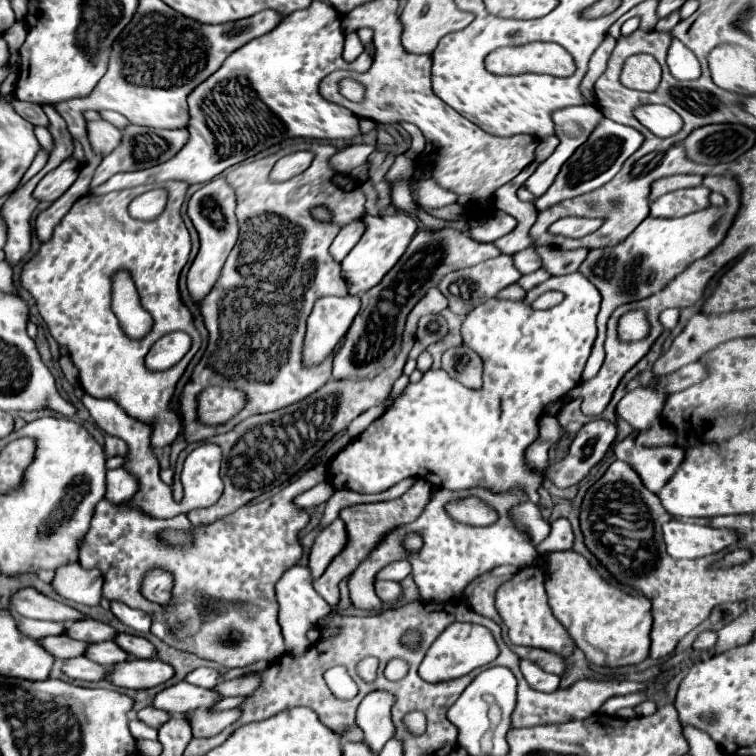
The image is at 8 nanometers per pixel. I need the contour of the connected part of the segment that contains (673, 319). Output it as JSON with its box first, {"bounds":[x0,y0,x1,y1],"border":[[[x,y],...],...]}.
{"bounds":[660,310,680,330],"border":[[[664,310],[660,314],[660,324],[666,328],[666,330],[672,330],[676,324],[678,324],[678,316],[680,316],[680,310]]]}

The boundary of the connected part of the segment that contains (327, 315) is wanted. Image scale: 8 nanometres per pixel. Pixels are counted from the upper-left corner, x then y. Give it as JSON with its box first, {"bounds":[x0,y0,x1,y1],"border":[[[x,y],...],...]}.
{"bounds":[304,296,360,366],"border":[[[324,296],[316,300],[312,314],[308,316],[308,332],[304,344],[304,364],[314,366],[322,362],[344,332],[350,328],[354,316],[360,310],[358,296]]]}

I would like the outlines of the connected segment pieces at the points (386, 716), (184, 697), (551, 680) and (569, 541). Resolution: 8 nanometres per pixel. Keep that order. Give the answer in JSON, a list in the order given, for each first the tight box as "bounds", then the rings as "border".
[{"bounds":[358,692,394,752],"border":[[[370,692],[358,708],[358,726],[364,732],[366,744],[372,752],[380,752],[394,734],[394,724],[390,720],[390,692]]]},{"bounds":[152,682,220,714],"border":[[[178,682],[178,684],[172,684],[172,686],[164,688],[162,692],[158,692],[154,696],[152,706],[158,710],[164,710],[168,714],[184,714],[184,712],[192,712],[200,706],[210,708],[218,700],[220,700],[220,696],[214,690],[198,688],[188,682]]]},{"bounds":[520,660,560,692],"border":[[[522,660],[520,662],[520,670],[524,674],[524,678],[528,680],[528,684],[538,690],[538,692],[554,692],[558,688],[558,682],[560,682],[560,676],[556,674],[548,674],[544,672],[542,668],[538,668],[536,664],[528,662],[528,660]]]},{"bounds":[536,518,574,556],"border":[[[560,518],[556,522],[552,522],[552,530],[548,534],[546,540],[542,540],[538,546],[536,546],[536,552],[540,556],[548,556],[552,552],[562,552],[562,550],[572,550],[574,546],[574,534],[572,534],[572,526],[568,520]]]}]

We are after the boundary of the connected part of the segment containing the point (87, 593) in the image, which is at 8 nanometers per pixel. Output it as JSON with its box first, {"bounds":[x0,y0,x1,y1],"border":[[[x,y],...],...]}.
{"bounds":[52,564,104,606],"border":[[[66,564],[56,568],[56,576],[52,580],[52,588],[64,600],[84,604],[84,606],[98,606],[102,598],[102,584],[104,578],[98,570],[82,568],[76,564]]]}

